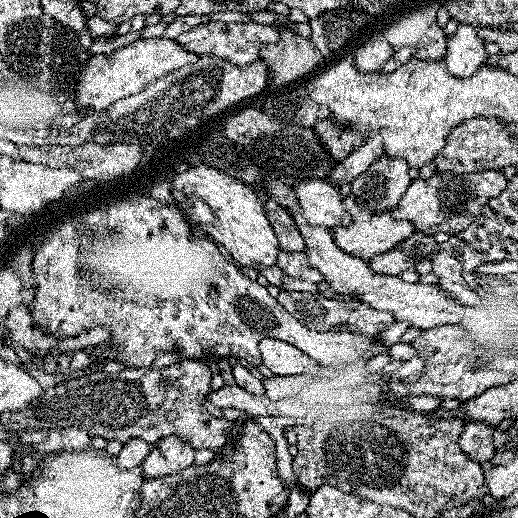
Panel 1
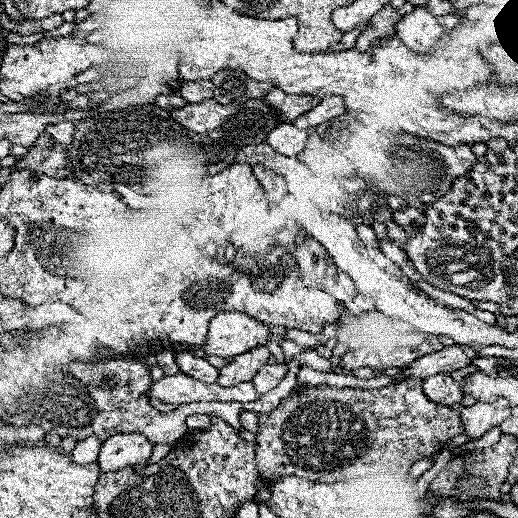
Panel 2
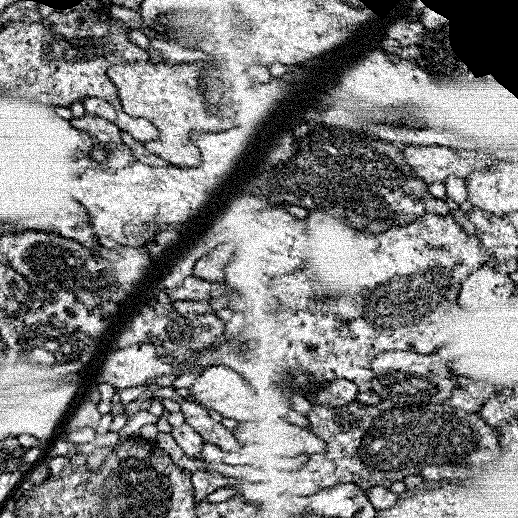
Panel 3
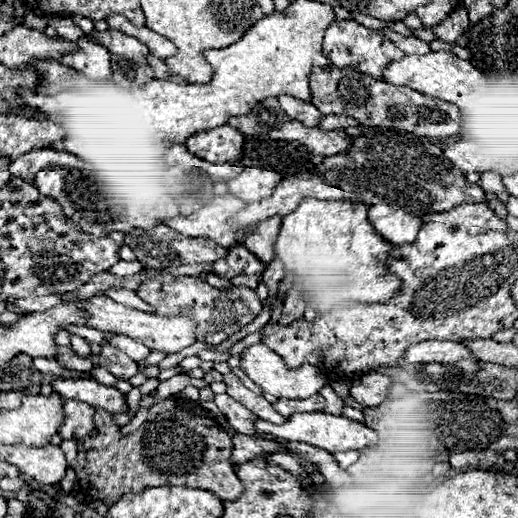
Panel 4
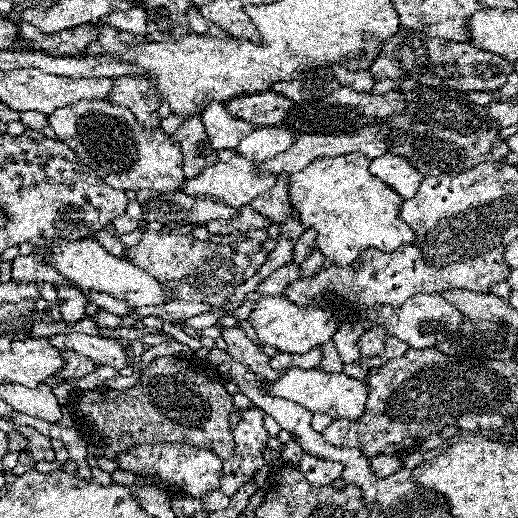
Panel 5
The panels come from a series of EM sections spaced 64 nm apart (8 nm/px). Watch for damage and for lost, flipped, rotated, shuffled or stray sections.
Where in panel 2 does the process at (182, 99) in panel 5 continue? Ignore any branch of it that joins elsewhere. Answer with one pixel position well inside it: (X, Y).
(376, 83)

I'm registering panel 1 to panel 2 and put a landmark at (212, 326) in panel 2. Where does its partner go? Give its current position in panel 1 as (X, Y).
(262, 345)

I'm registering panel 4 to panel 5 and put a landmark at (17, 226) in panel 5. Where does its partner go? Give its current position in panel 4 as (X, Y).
(3, 281)

